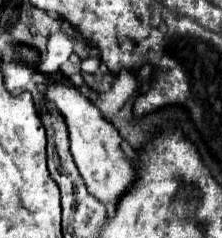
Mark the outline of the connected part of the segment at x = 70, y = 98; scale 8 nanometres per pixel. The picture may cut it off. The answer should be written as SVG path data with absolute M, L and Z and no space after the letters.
M48 76L48 90L46 98L58 106L58 110L64 114L68 132L70 132L70 150L74 156L74 162L86 182L86 188L92 196L96 196L106 206L116 206L118 200L132 188L136 180L136 168L132 160L122 150L122 136L118 130L102 118L100 110L74 86L62 84Z

